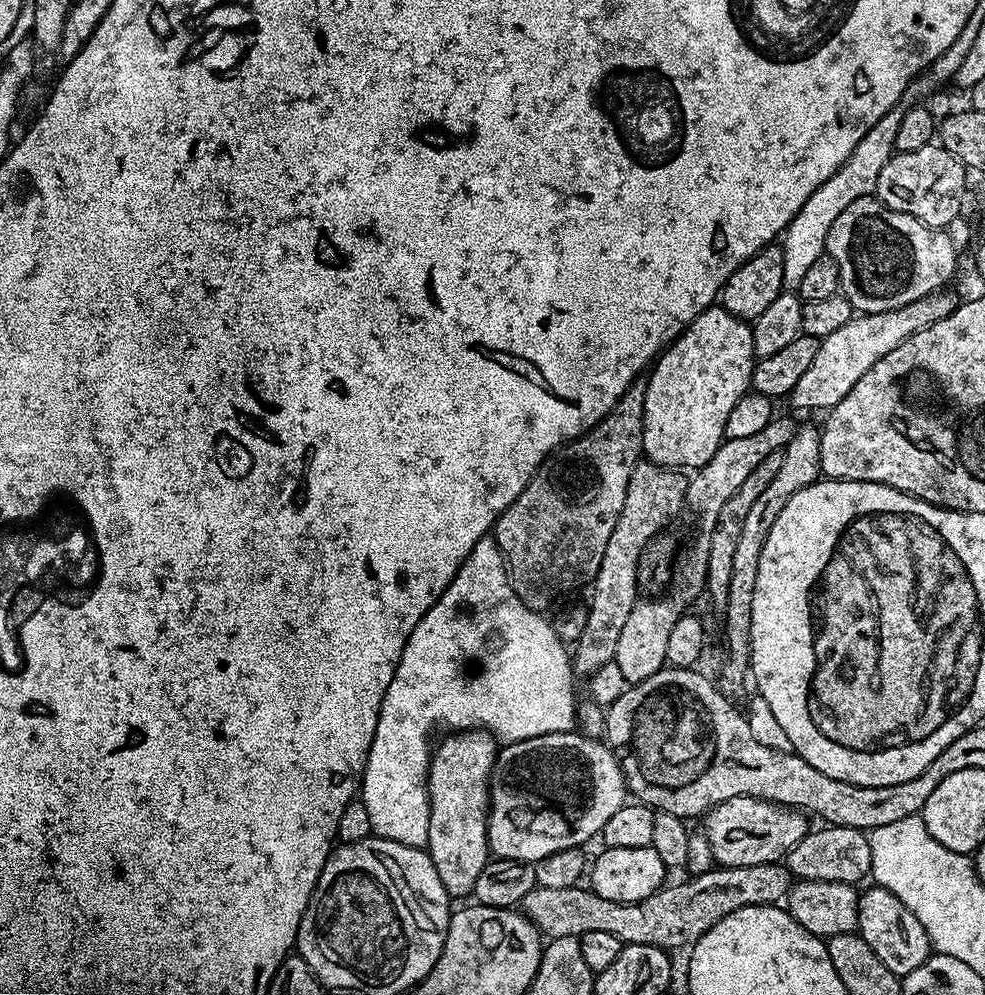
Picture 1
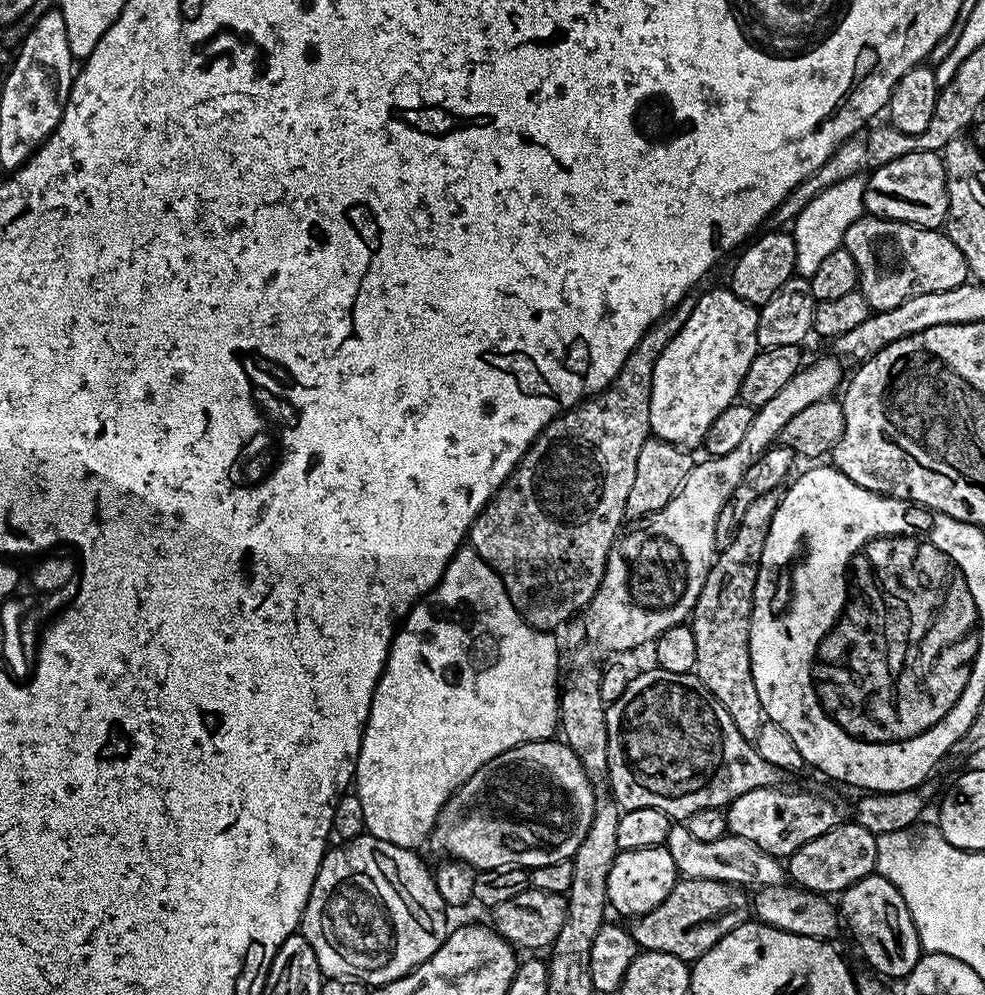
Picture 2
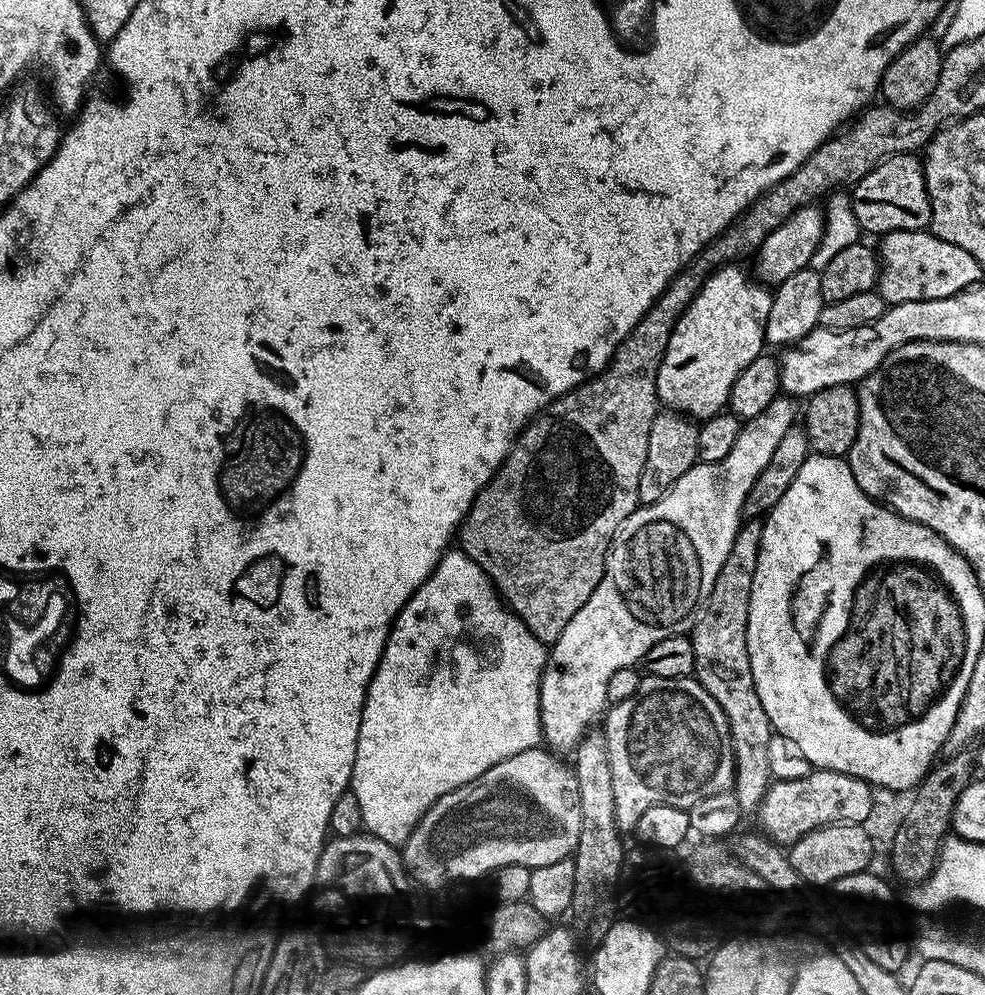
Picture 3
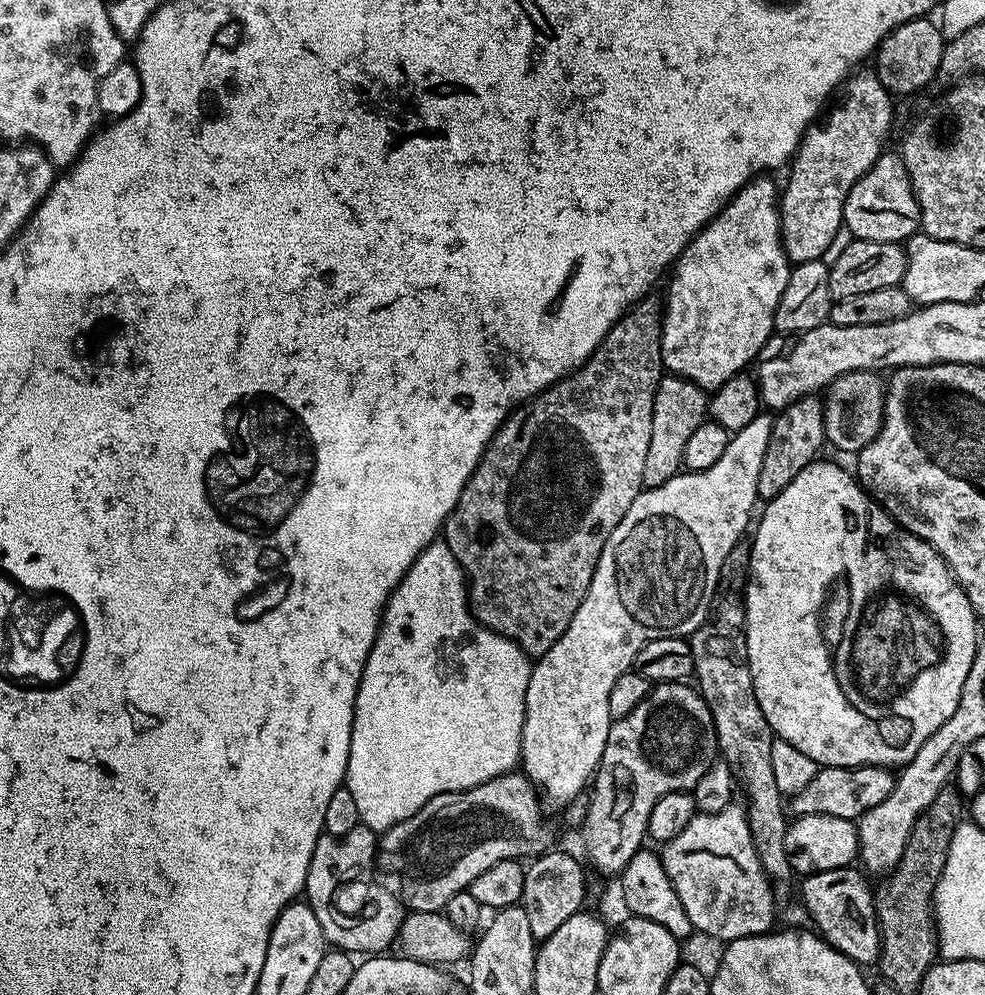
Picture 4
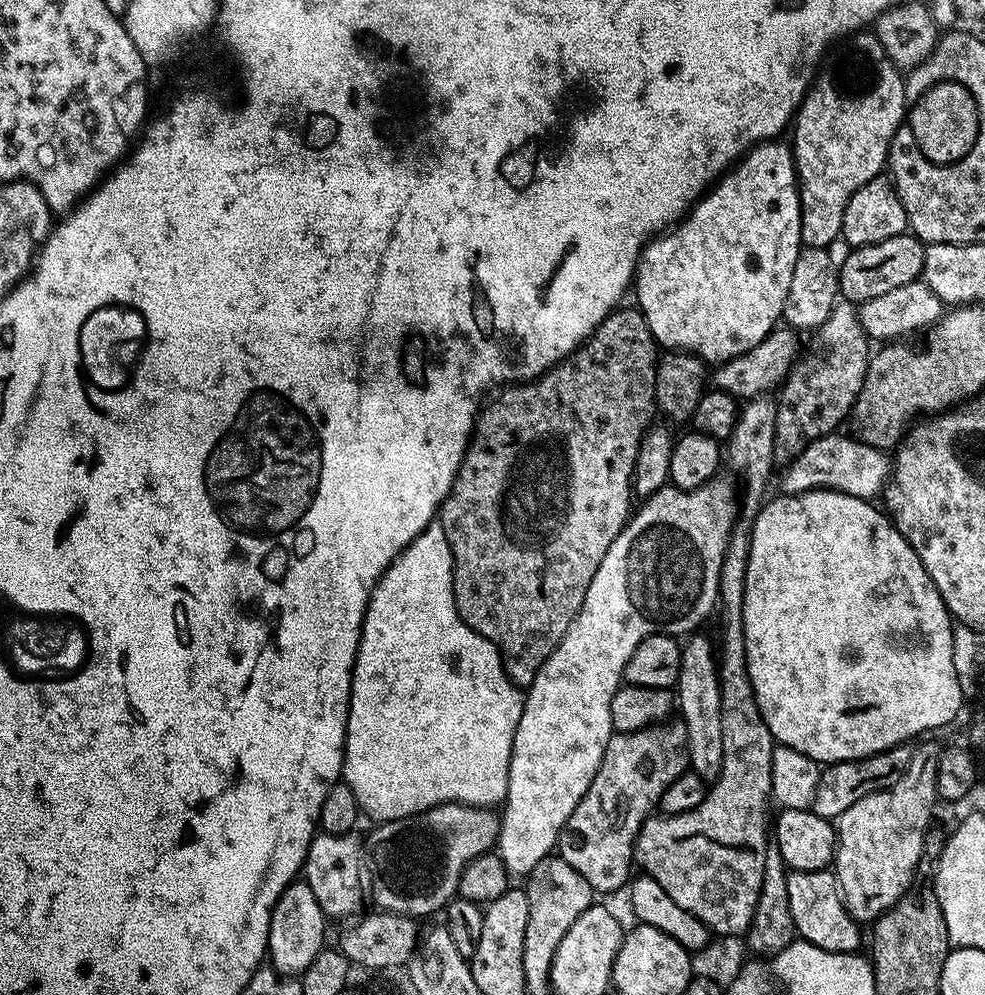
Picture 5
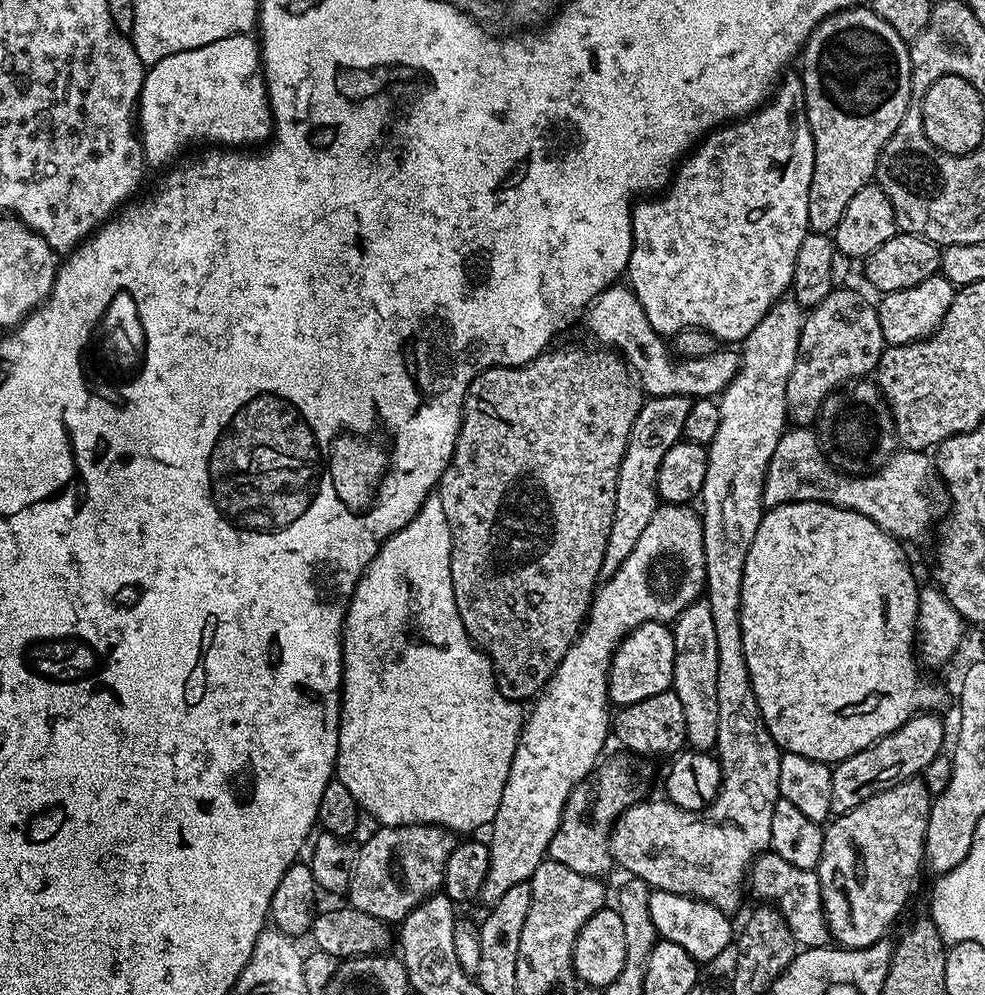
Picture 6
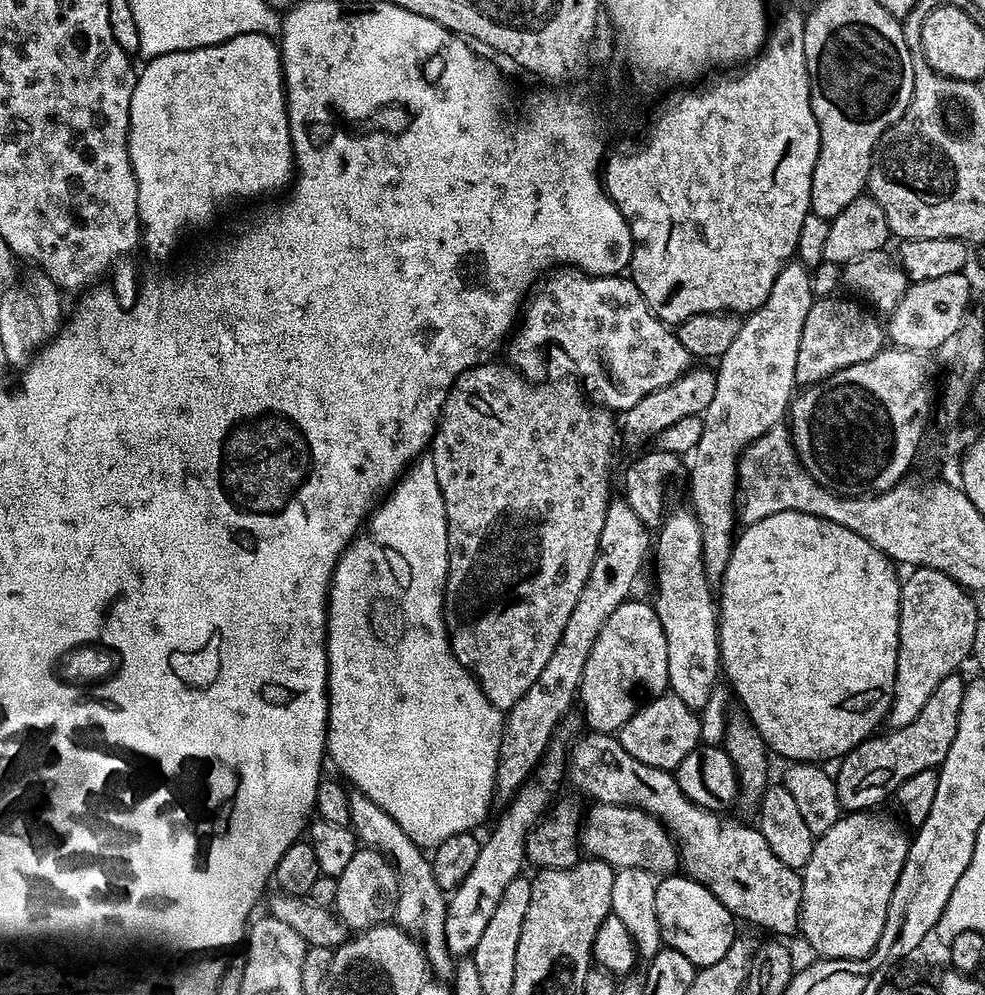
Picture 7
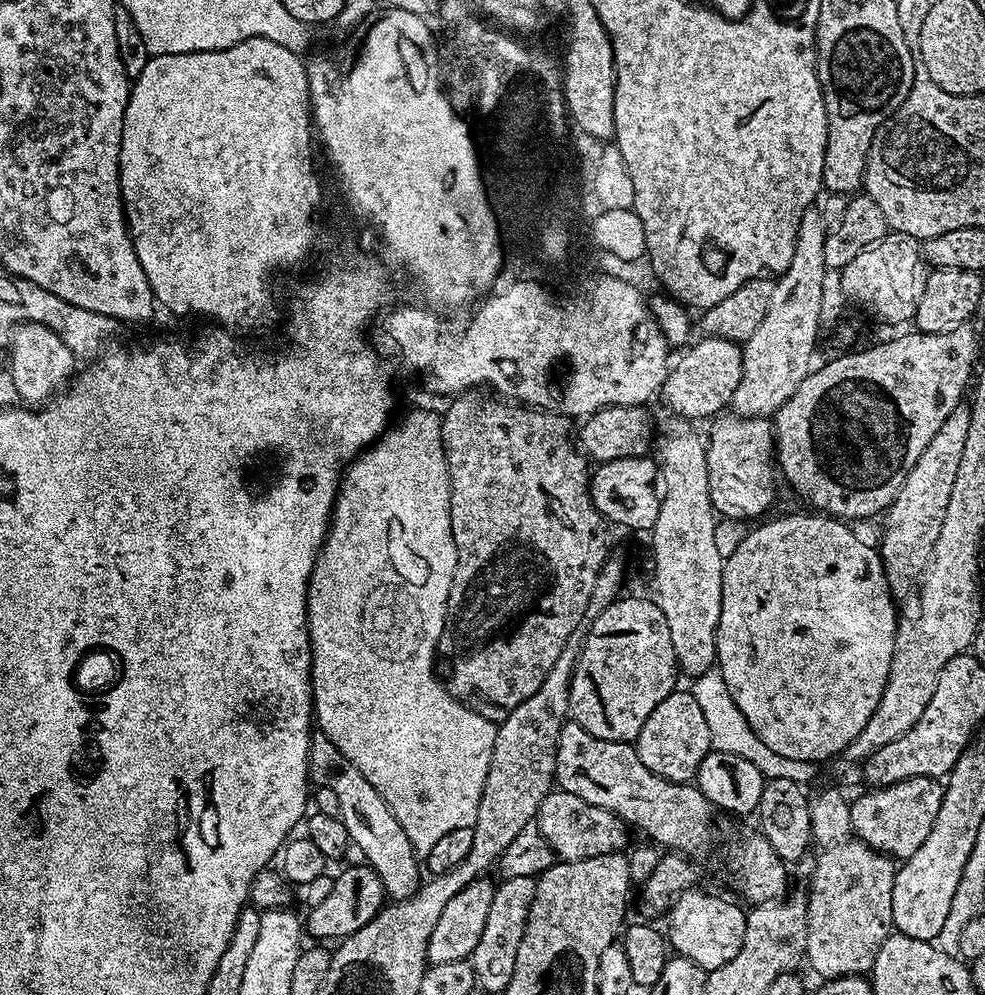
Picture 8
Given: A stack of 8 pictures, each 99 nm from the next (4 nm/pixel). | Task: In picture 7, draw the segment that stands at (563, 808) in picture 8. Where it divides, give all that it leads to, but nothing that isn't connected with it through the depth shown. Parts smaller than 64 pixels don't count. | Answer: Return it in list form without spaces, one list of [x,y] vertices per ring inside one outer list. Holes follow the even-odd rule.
[[[599,802],[591,805],[592,809],[585,811],[580,825],[580,847],[593,860],[605,860],[606,863],[616,868],[638,866],[651,868],[657,874],[672,874],[678,868],[678,849],[676,841],[672,839],[667,828],[660,821],[655,820],[648,812],[640,808],[627,808],[617,804],[602,804]]]

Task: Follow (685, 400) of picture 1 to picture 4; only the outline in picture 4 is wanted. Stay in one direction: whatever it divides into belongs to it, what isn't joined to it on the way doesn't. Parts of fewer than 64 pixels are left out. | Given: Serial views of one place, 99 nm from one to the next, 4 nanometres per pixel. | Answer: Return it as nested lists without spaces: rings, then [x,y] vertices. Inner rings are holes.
[[[757,178],[749,180],[735,196],[729,200],[728,205],[719,212],[708,225],[703,228],[698,235],[692,239],[684,248],[684,252],[677,258],[674,267],[671,269],[670,277],[672,281],[668,284],[668,301],[665,299],[662,304],[662,323],[660,325],[660,353],[664,359],[664,368],[671,375],[684,376],[687,380],[692,380],[700,388],[714,390],[722,386],[730,378],[741,375],[744,368],[755,361],[756,355],[762,350],[762,346],[774,334],[776,323],[774,314],[778,310],[778,302],[782,298],[782,290],[786,290],[788,273],[790,271],[790,261],[784,247],[780,241],[780,209],[778,207],[778,184],[772,178]]]

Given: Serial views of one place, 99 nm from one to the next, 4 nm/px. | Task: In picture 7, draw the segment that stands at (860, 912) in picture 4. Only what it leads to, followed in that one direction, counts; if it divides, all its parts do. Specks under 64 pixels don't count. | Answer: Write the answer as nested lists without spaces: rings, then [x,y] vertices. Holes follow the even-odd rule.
[[[587,735],[572,752],[570,748],[566,760],[566,776],[578,791],[585,792],[589,801],[640,808],[660,821],[676,841],[683,871],[710,889],[737,921],[769,928],[780,938],[797,935],[804,890],[801,873],[778,859],[759,827],[747,828],[736,820],[721,819],[717,813],[690,802],[669,769],[638,762],[634,754],[626,754],[615,735]],[[720,820],[724,821],[720,824]]]

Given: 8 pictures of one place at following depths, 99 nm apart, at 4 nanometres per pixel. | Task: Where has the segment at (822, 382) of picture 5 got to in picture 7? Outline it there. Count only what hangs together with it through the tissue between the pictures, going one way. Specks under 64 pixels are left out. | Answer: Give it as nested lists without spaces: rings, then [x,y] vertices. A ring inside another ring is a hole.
[[[821,295],[812,301],[810,314],[806,314],[806,326],[802,328],[802,342],[798,342],[798,366],[794,366],[797,385],[807,386],[822,382],[830,378],[830,374],[846,366],[854,366],[858,362],[866,362],[874,358],[874,354],[878,354],[881,348],[885,347],[886,328],[881,317],[861,301],[849,298],[847,295],[844,295],[845,297],[840,295]]]

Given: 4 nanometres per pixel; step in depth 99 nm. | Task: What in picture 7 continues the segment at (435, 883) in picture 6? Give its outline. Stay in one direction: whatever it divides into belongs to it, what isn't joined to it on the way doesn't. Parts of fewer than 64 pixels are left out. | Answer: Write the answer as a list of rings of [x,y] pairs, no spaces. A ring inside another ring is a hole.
[[[357,847],[354,858],[340,876],[335,877],[336,904],[334,911],[338,919],[349,930],[363,930],[374,924],[393,919],[396,911],[396,874],[384,853],[373,848]]]

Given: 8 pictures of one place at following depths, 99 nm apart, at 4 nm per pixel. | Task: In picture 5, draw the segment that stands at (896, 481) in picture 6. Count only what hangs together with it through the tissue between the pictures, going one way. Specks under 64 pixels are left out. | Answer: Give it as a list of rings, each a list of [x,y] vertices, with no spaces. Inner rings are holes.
[[[840,435],[823,436],[810,442],[810,446],[806,446],[798,458],[783,465],[779,491],[797,496],[815,488],[829,488],[863,500],[879,497],[890,479],[889,457],[881,449],[871,448],[851,435]]]

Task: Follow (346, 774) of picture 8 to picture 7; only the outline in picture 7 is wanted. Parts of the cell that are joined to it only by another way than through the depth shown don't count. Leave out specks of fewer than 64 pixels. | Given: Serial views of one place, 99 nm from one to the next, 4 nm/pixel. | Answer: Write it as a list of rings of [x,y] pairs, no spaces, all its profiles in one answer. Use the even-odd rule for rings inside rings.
[[[353,791],[348,797],[350,804],[350,827],[356,833],[356,839],[365,848],[373,848],[375,852],[384,853],[396,874],[396,911],[394,920],[405,932],[417,937],[424,949],[424,959],[431,975],[436,978],[451,977],[454,971],[454,957],[446,946],[446,910],[448,901],[446,893],[434,882],[431,859],[425,849],[420,848],[390,818],[380,806],[374,806],[370,798],[361,792]]]

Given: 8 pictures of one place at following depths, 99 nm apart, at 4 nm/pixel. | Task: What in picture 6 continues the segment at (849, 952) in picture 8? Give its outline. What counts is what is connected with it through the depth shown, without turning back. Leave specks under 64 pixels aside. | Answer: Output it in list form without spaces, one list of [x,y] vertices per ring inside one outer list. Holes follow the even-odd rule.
[[[923,779],[907,780],[866,798],[824,828],[820,893],[828,931],[839,947],[871,948],[889,935],[888,927],[907,906],[912,883],[925,863],[924,839],[932,801]]]

